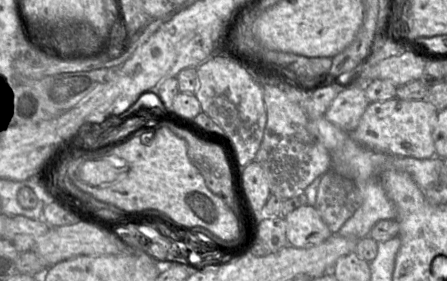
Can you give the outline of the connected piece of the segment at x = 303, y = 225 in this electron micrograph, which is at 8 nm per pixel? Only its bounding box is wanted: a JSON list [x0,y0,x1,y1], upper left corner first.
[285,206,332,248]

